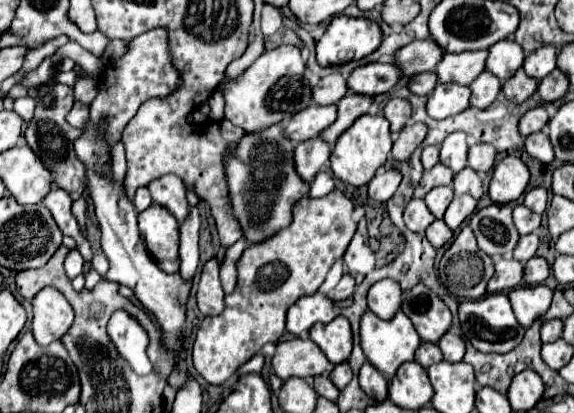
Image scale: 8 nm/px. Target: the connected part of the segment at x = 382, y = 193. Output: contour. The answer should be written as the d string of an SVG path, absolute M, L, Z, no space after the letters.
M387 170L385 174L377 174L369 182L369 198L377 200L377 202L387 202L395 194L399 184L401 184L399 170Z

